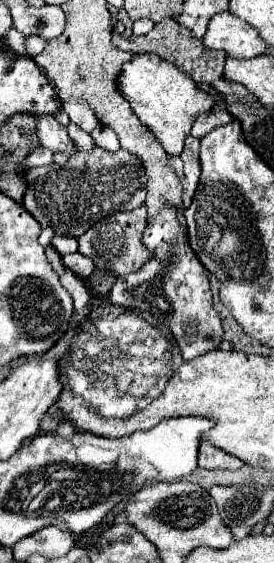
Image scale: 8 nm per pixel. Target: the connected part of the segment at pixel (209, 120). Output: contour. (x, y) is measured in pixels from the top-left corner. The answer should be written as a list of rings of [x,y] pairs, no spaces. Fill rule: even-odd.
[[[223,111],[223,113],[205,113],[205,115],[199,115],[199,117],[195,119],[193,129],[191,129],[191,135],[197,137],[197,139],[201,139],[201,137],[205,137],[209,131],[213,131],[215,127],[229,125],[229,123],[233,123],[233,121],[235,121],[235,117],[229,115],[227,111]]]

